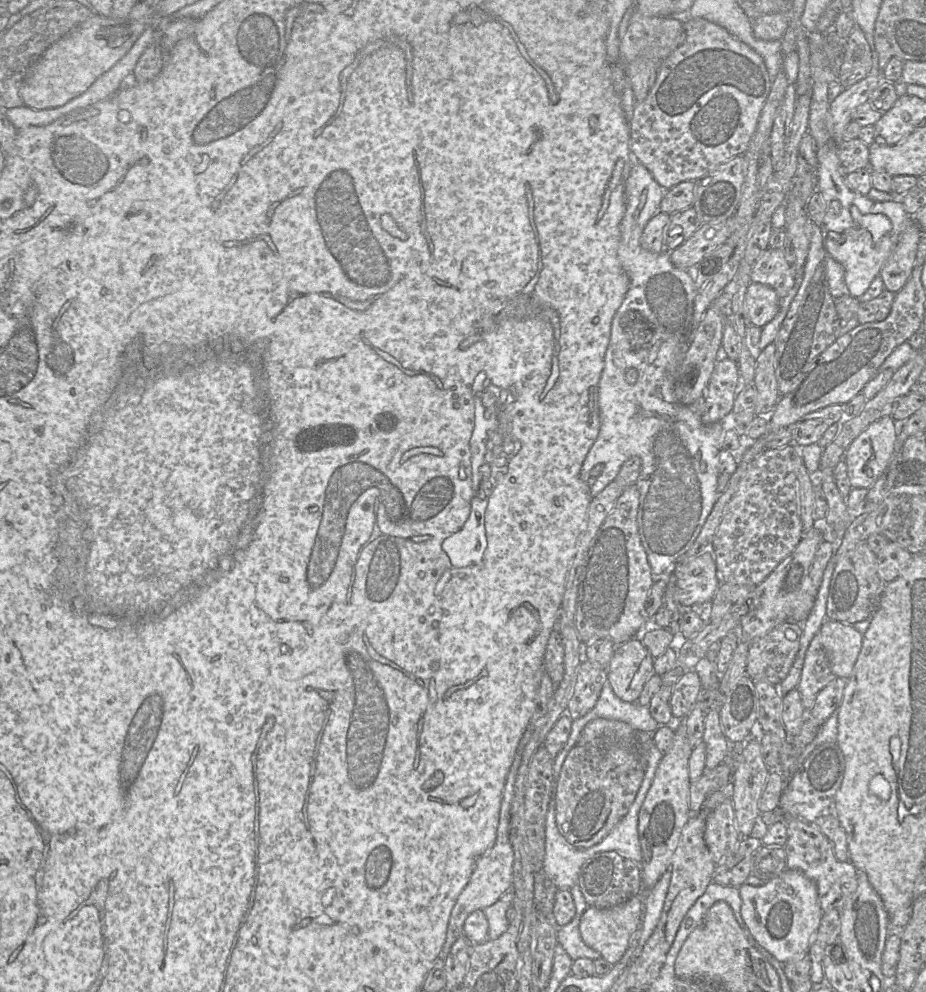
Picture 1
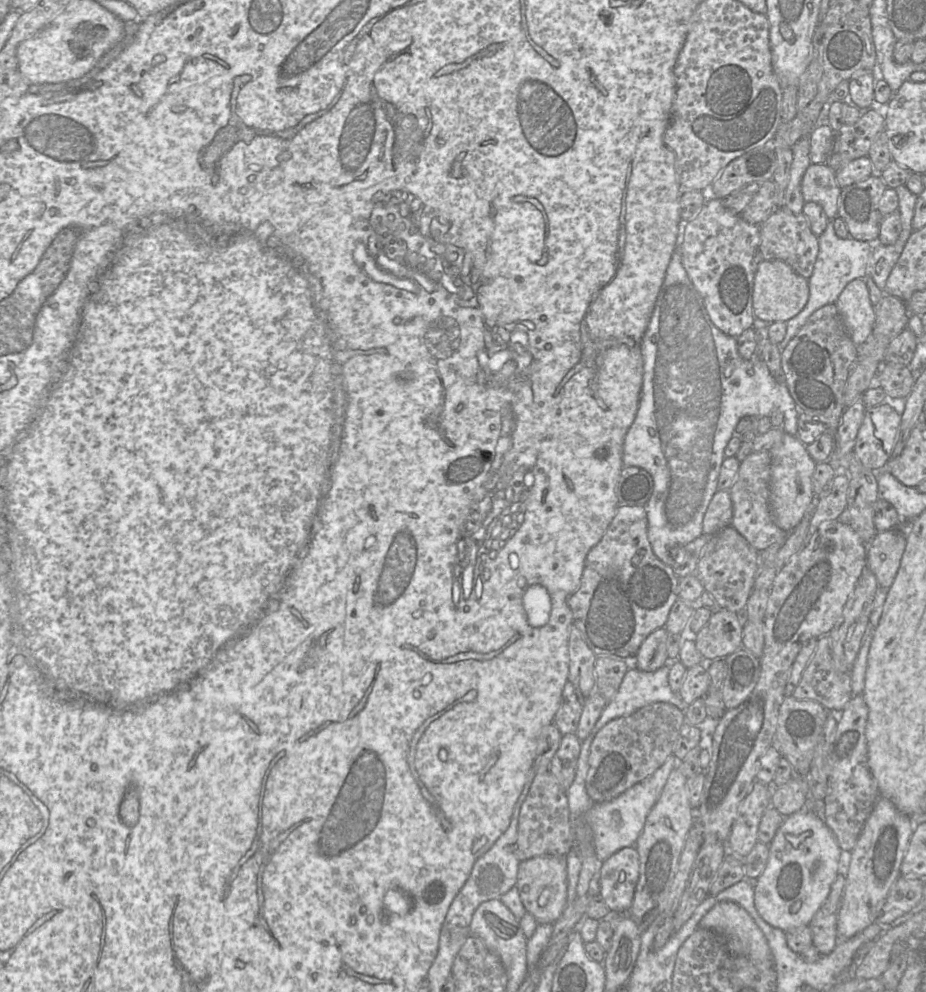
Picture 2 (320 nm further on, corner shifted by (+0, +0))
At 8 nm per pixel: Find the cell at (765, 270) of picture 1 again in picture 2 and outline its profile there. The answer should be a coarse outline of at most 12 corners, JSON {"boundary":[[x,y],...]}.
{"boundary":[[777,208],[760,227],[762,260],[809,279],[819,239],[803,213]]}

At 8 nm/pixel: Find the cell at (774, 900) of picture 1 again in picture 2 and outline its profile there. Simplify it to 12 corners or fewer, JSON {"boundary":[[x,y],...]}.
{"boundary":[[815,812],[785,817],[754,888],[760,917],[809,926],[840,853]]}

